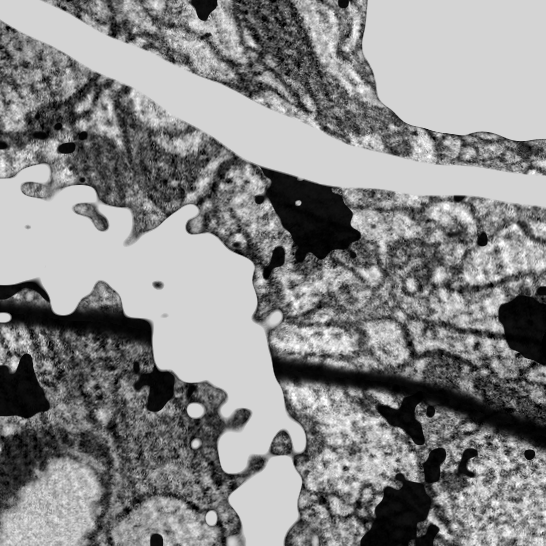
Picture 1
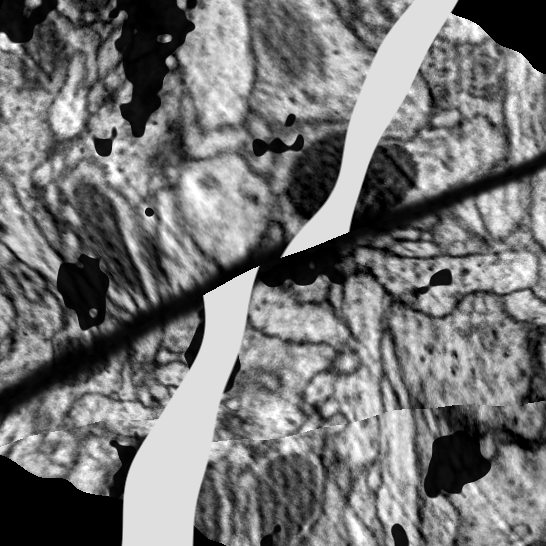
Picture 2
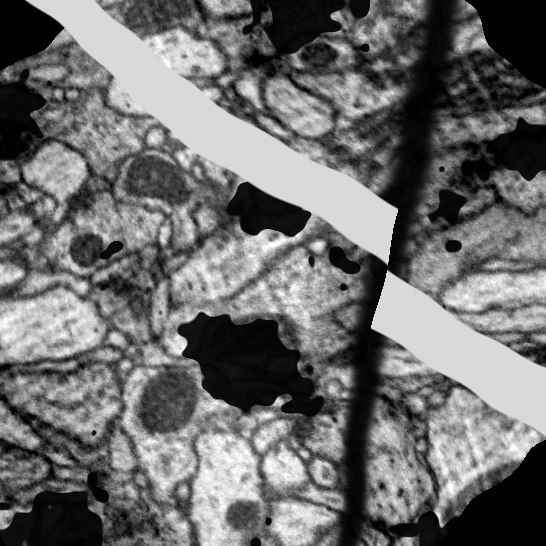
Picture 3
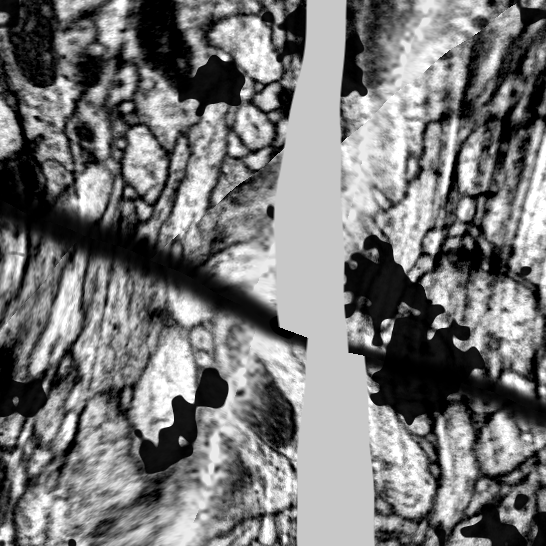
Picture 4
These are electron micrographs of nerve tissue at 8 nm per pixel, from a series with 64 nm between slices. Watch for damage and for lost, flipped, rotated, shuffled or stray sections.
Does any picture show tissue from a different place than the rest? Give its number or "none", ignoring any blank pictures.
1

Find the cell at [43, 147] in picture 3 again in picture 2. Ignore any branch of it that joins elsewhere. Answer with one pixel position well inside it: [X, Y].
[67, 108]

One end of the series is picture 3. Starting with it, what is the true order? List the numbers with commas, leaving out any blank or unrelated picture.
3, 2, 4

